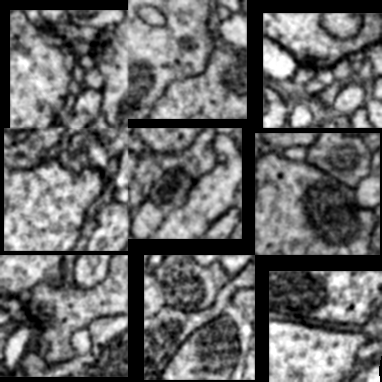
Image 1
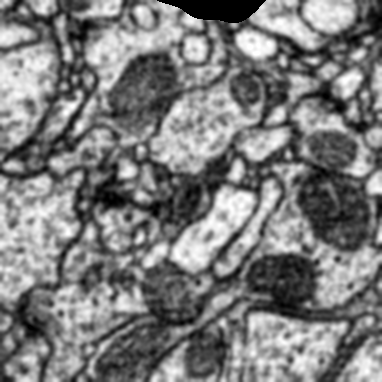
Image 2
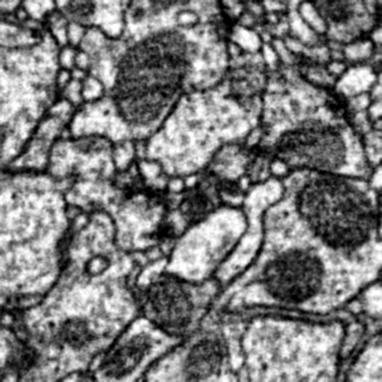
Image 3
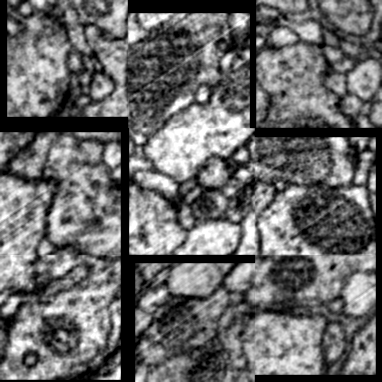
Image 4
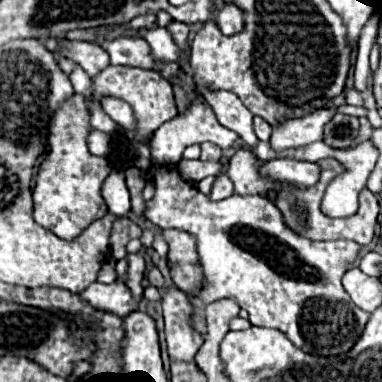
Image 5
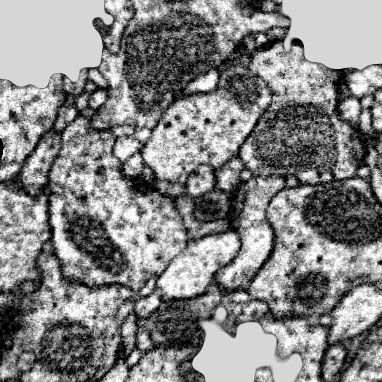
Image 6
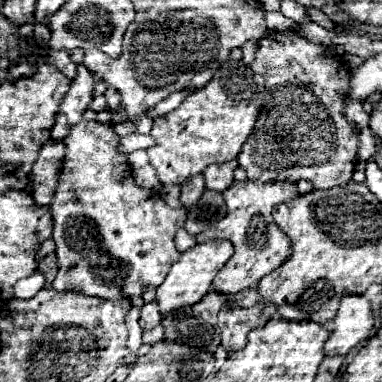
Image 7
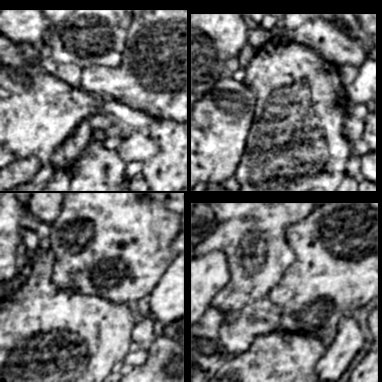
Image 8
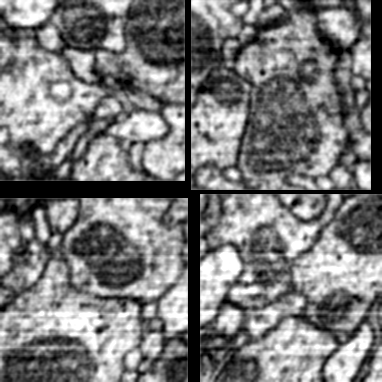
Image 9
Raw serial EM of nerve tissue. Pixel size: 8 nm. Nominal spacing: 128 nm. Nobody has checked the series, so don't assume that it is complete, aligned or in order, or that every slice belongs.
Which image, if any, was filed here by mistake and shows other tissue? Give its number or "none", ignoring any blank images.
5

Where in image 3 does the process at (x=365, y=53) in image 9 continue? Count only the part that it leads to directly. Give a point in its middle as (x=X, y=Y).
(x=360, y=77)

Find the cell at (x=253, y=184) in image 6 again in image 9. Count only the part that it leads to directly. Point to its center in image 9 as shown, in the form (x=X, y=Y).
(x=268, y=238)

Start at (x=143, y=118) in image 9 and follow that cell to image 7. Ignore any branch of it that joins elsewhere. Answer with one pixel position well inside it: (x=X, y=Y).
(x=130, y=144)

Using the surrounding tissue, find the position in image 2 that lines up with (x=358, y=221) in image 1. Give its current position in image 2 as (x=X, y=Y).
(x=361, y=216)

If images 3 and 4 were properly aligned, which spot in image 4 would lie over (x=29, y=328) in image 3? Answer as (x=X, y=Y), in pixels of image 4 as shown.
(x=22, y=326)

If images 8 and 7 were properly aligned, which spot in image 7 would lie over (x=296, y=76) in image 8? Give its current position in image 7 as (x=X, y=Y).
(x=303, y=62)

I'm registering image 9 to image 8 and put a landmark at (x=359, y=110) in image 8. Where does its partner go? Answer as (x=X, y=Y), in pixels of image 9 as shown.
(x=355, y=95)

